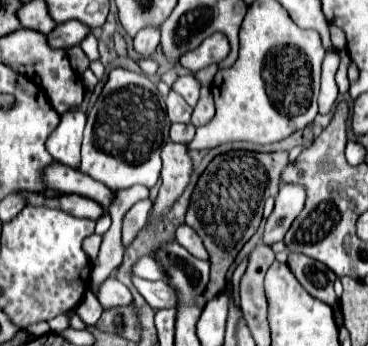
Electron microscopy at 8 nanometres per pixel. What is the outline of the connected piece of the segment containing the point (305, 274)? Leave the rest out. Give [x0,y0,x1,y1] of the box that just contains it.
[287,252,337,308]

